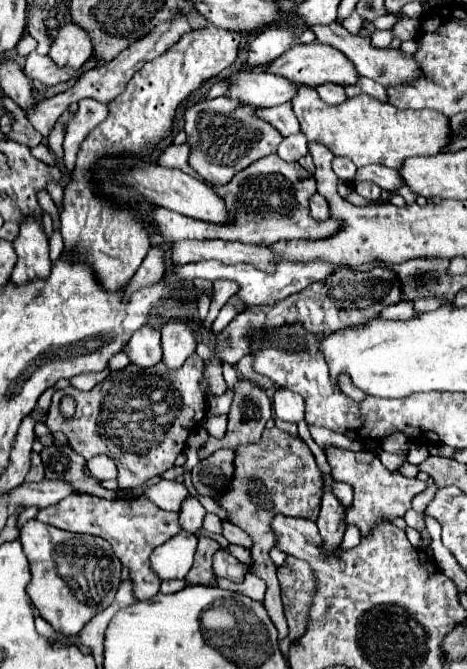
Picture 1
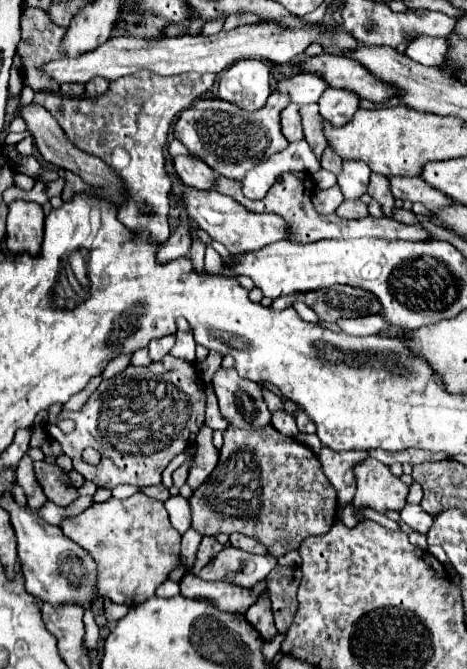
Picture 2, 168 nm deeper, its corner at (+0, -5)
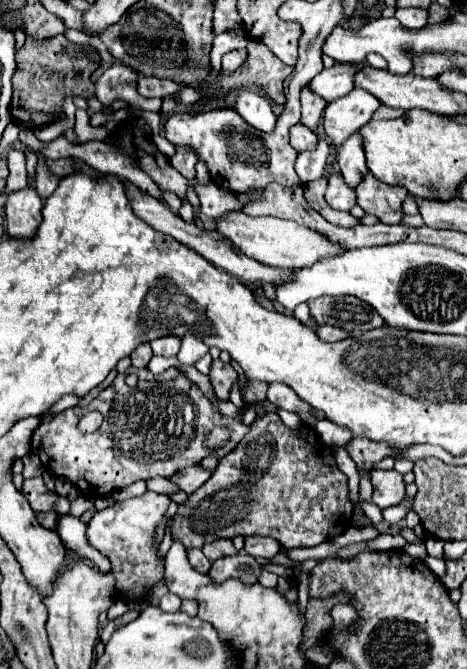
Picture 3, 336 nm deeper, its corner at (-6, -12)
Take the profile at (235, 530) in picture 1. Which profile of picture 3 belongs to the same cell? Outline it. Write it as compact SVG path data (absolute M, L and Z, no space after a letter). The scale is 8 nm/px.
M247 536L243 550L255 558L267 558L269 560L281 550L281 544L269 536Z

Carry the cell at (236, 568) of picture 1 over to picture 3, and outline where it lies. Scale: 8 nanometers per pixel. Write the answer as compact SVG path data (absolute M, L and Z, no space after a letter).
M247 554L219 558L213 562L213 566L209 570L209 576L215 582L223 582L227 578L237 578L245 584L255 584L259 574L261 574L261 564L257 564L255 558L247 556Z

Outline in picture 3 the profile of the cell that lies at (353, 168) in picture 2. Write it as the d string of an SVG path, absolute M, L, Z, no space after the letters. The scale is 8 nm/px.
M353 132L337 148L337 164L351 188L355 188L363 180L363 176L367 174L367 164L365 164L365 152L363 152L363 138L359 132Z

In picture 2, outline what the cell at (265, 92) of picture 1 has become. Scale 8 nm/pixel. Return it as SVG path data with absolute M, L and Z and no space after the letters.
M297 73L293 77L279 79L275 83L273 93L285 93L289 95L291 103L297 103L297 105L311 105L311 103L317 103L317 99L325 89L327 89L325 81L315 73Z

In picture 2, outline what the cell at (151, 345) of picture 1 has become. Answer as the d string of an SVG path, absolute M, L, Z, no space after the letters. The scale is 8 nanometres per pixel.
M167 335L167 337L161 337L161 339L153 339L149 343L149 357L151 357L151 361L153 363L161 361L163 355L167 355L173 345L175 345L175 335Z

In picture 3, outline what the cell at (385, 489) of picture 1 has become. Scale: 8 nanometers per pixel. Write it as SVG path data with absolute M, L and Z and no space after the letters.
M373 470L371 484L373 484L373 502L381 510L397 506L405 498L405 482L397 470Z

